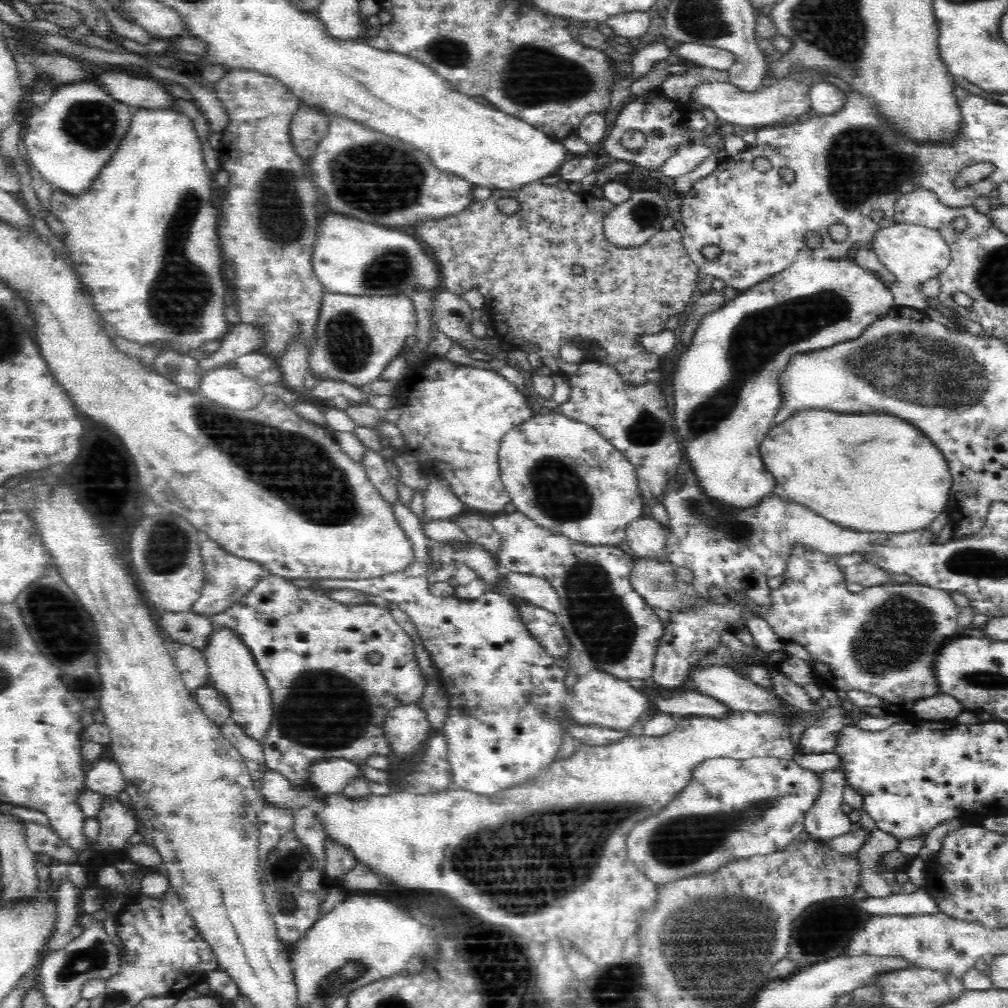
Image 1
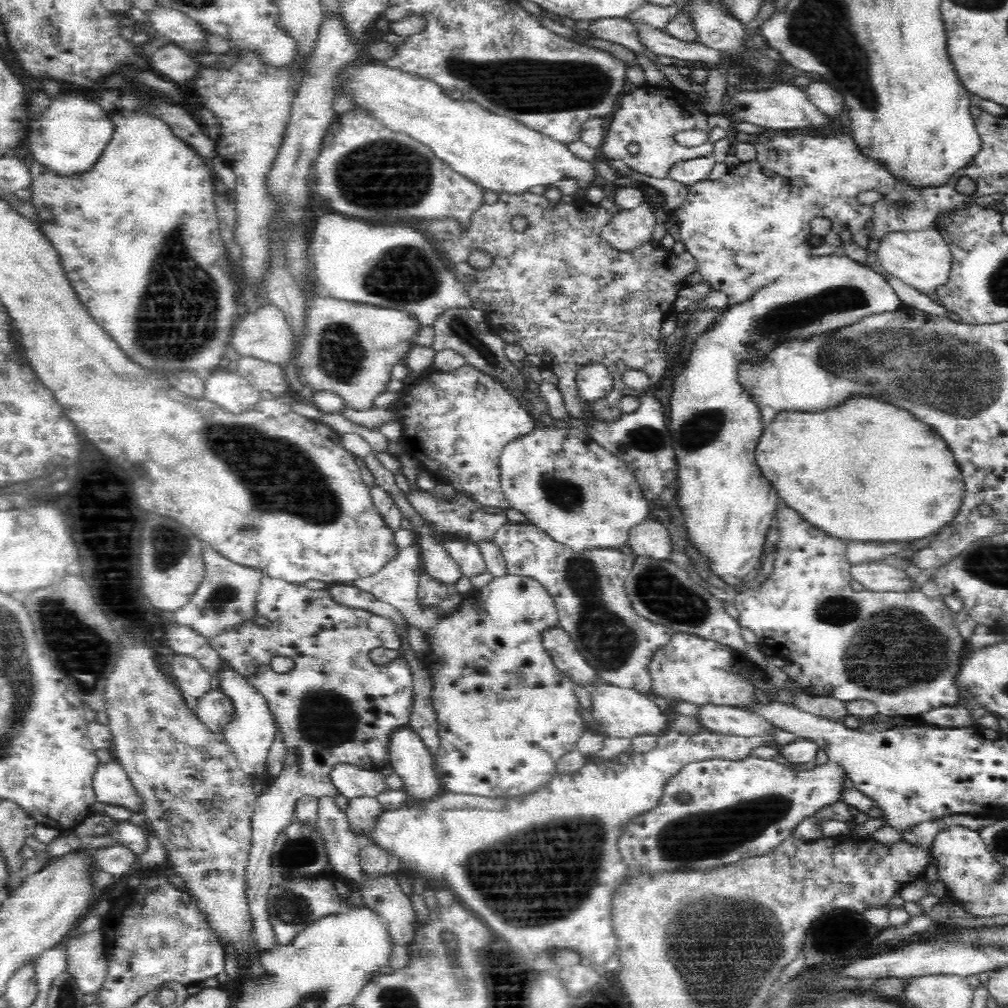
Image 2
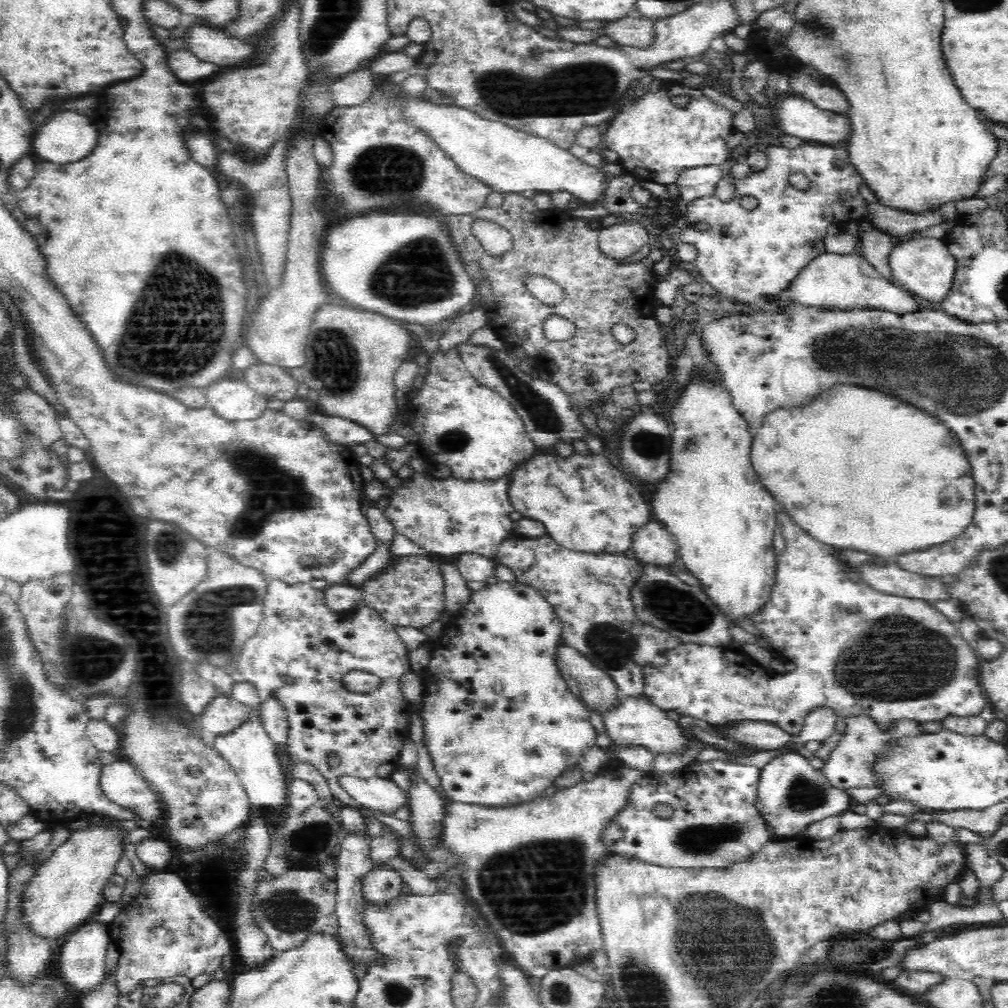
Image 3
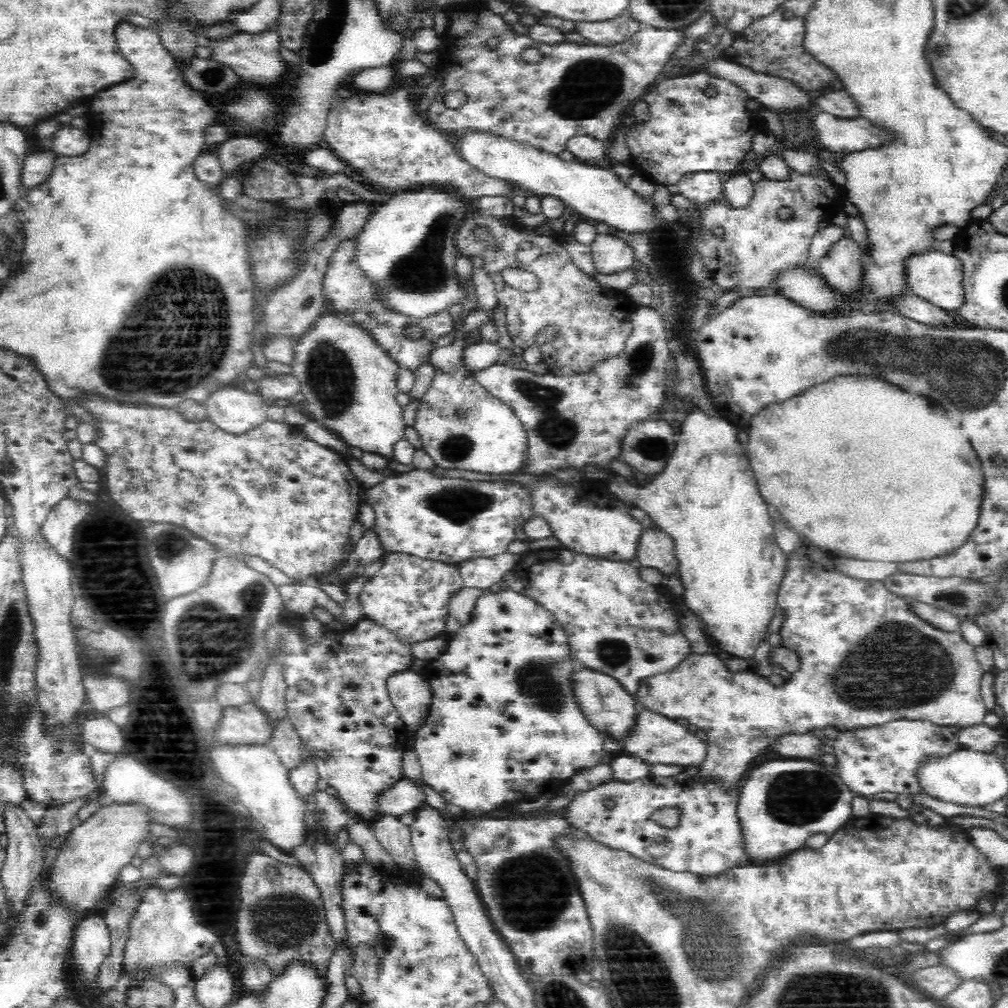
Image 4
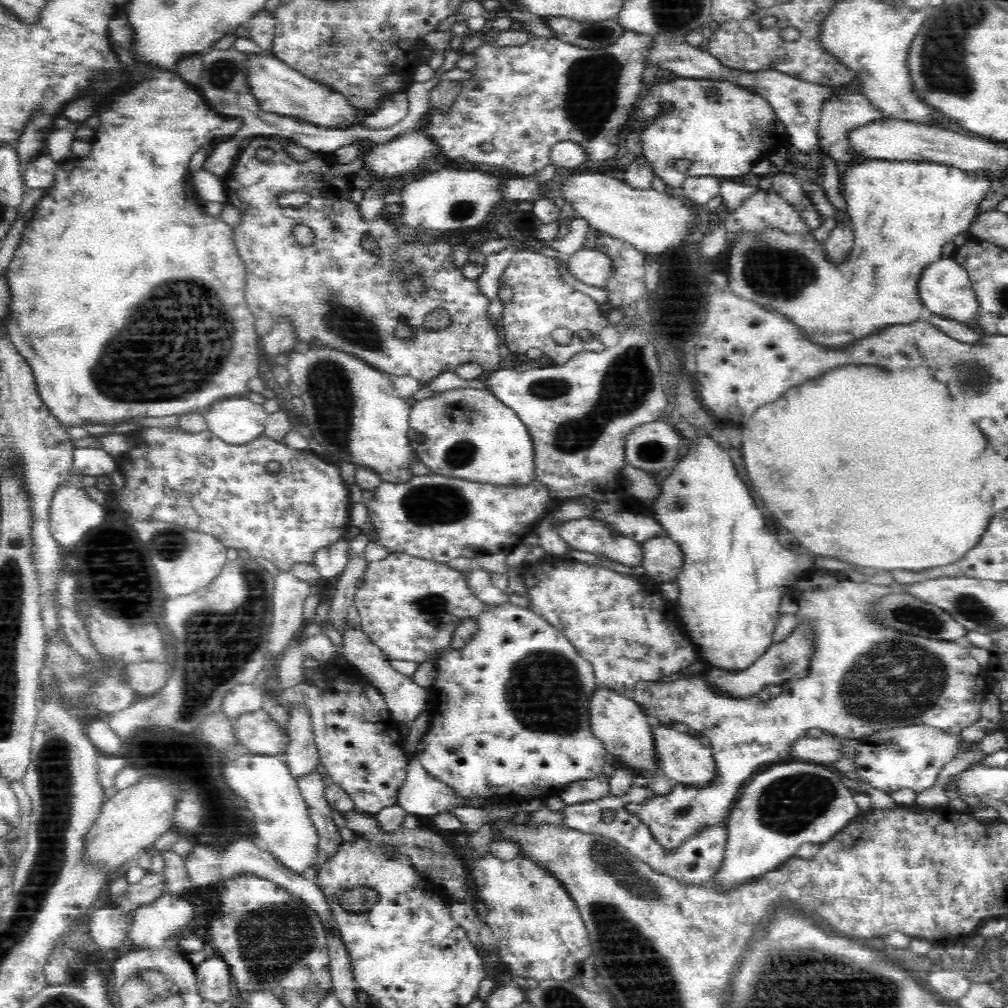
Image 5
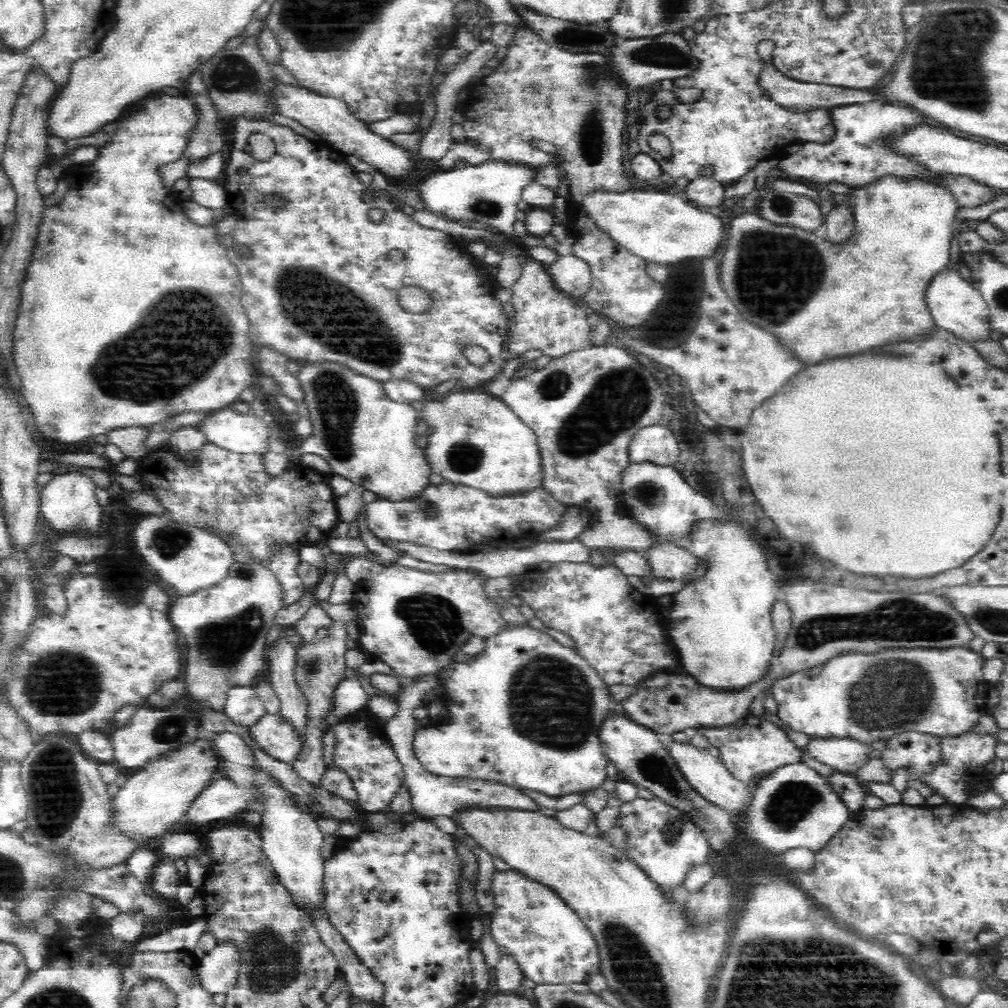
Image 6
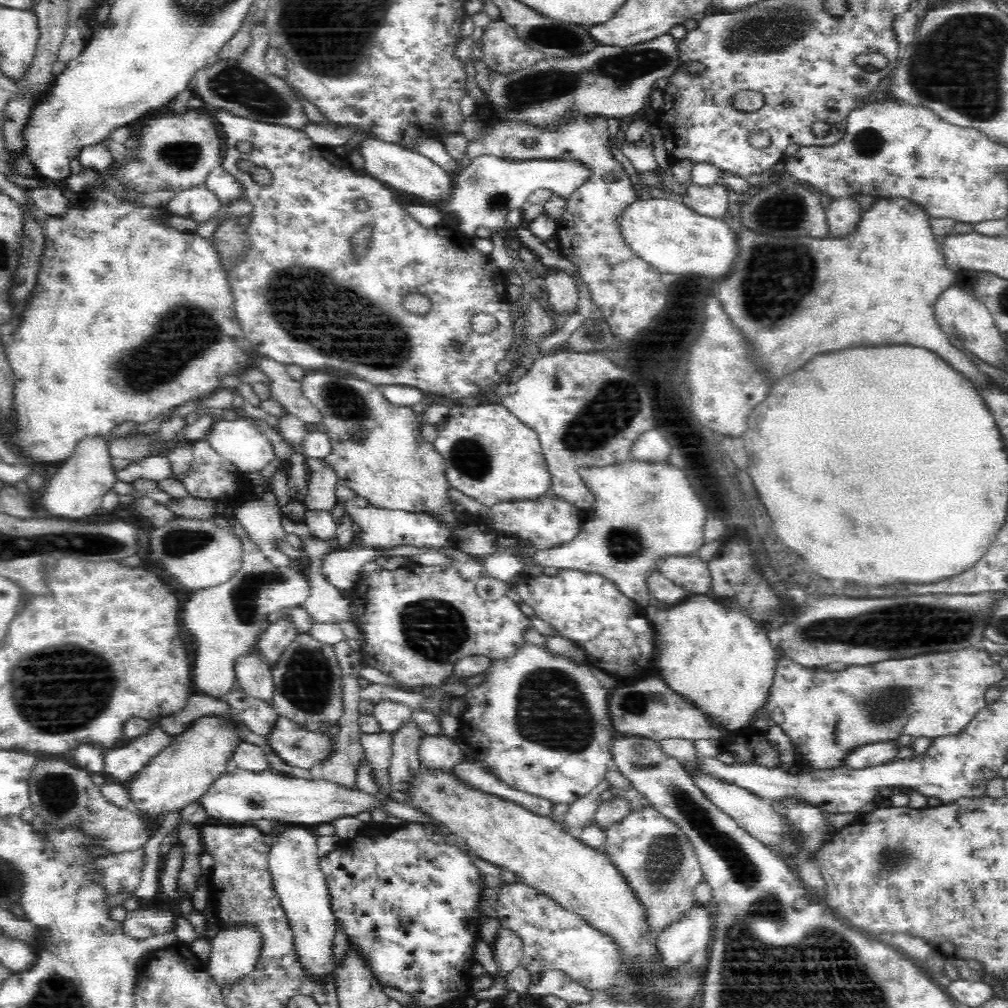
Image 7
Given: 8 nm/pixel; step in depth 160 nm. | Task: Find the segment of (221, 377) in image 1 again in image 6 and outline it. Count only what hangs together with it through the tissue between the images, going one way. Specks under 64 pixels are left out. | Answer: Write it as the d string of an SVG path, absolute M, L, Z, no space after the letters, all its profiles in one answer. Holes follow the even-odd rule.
M226 407L209 413L200 422L207 444L237 455L264 456L270 446L269 427L252 413L242 415Z

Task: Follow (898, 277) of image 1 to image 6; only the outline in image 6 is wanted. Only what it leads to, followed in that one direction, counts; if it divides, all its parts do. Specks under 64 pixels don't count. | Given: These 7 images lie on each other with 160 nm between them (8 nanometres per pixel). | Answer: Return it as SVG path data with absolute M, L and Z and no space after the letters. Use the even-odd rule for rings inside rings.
M956 268L935 276L933 283L928 287L926 300L937 328L951 332L970 344L992 341L991 314L988 305L982 295L962 279Z

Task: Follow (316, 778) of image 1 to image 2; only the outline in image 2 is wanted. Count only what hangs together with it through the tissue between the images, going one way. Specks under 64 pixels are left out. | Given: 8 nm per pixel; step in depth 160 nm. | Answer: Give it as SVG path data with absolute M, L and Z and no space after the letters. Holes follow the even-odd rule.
M352 765L334 767L331 779L340 794L349 799L376 798L390 790L381 771L362 770Z

